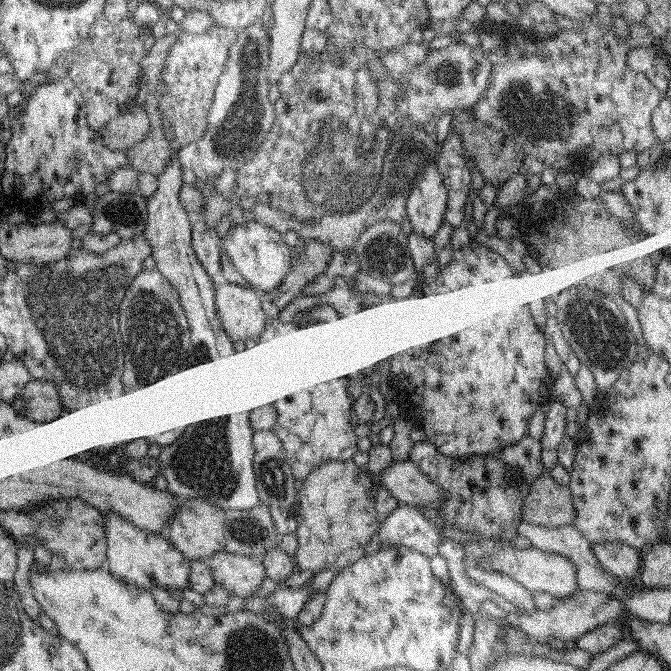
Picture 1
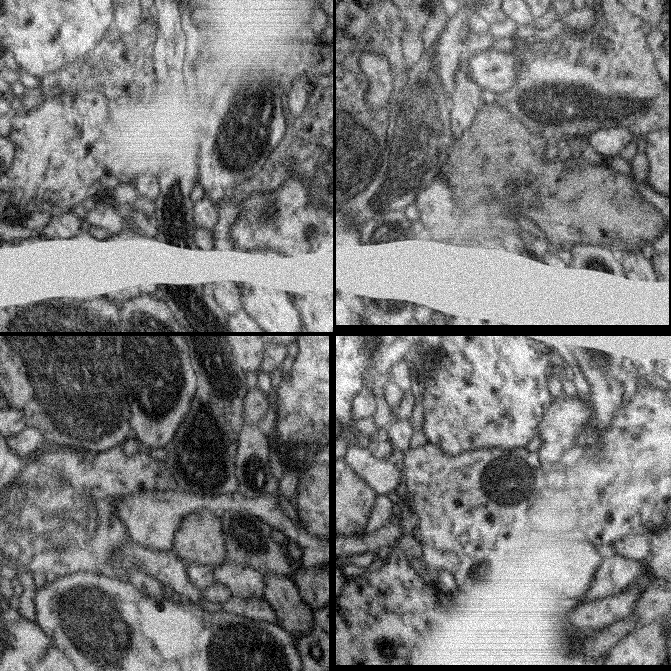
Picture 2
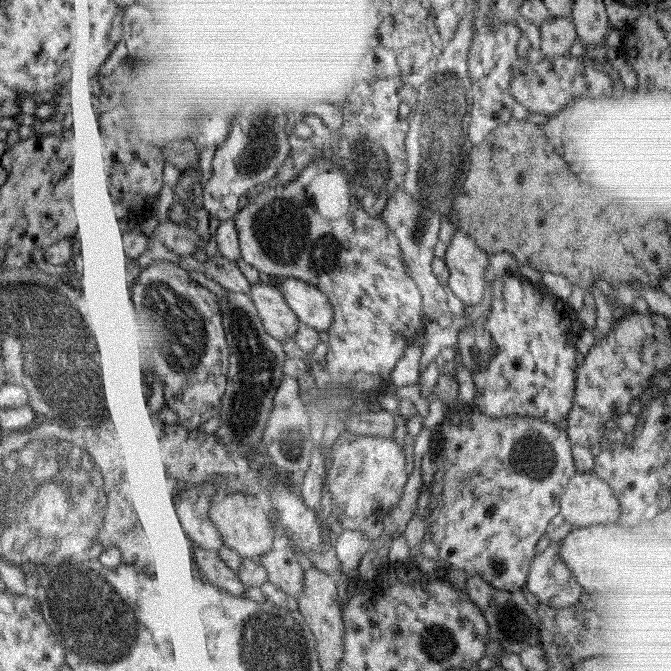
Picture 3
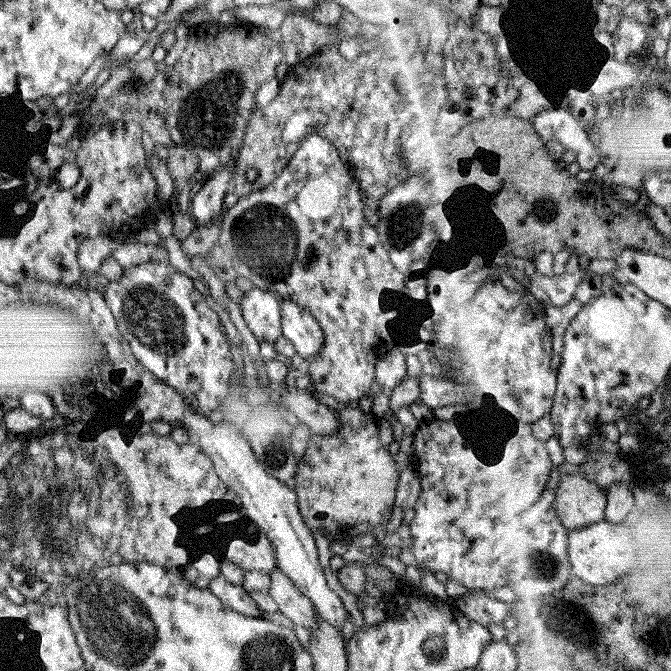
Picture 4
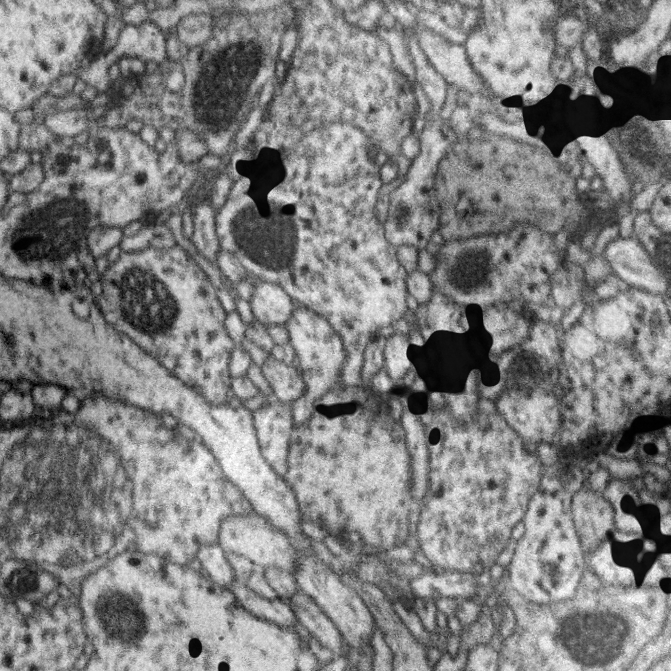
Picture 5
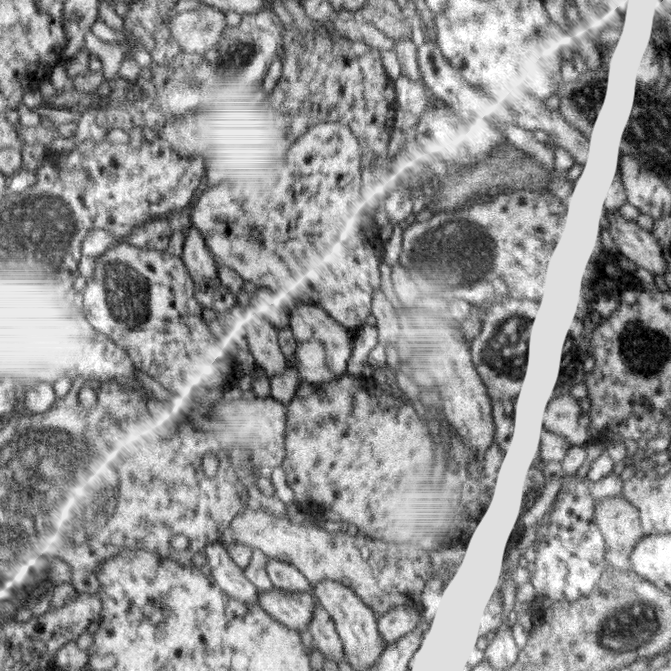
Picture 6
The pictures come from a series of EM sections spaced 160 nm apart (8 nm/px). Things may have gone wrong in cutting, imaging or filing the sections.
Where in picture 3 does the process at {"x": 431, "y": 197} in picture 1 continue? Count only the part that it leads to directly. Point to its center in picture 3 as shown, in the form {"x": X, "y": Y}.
{"x": 466, "y": 261}

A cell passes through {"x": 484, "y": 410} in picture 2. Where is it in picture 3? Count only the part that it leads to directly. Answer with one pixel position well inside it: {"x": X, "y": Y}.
{"x": 535, "y": 336}

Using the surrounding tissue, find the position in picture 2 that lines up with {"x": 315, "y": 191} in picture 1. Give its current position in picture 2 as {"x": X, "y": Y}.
{"x": 321, "y": 196}

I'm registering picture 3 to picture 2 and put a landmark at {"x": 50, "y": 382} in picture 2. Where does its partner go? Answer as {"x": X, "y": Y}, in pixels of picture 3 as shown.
{"x": 43, "y": 358}

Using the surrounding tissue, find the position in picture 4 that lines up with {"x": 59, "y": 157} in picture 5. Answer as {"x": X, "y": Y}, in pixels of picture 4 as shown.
{"x": 61, "y": 165}

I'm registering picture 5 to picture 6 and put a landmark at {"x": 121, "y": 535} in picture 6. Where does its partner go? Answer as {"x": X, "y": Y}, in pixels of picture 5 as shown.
{"x": 128, "y": 546}

